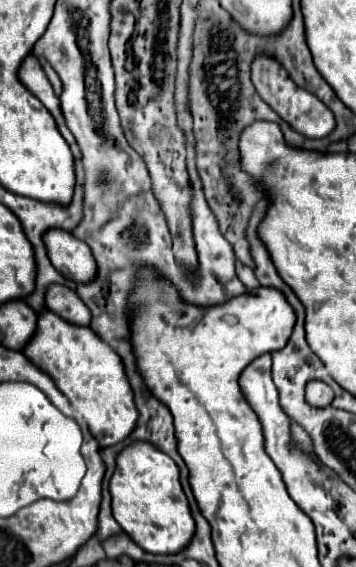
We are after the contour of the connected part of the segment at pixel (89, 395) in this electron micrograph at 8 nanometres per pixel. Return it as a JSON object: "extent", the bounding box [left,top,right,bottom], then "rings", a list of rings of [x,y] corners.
{"extent":[24,309,140,449],"rings":[[[46,309],[40,313],[40,333],[36,333],[32,345],[24,349],[24,355],[54,379],[56,387],[68,397],[70,405],[84,417],[102,449],[124,441],[134,431],[140,413],[136,409],[120,355],[96,337],[92,329],[68,325],[64,319],[56,317],[56,313]]]}

